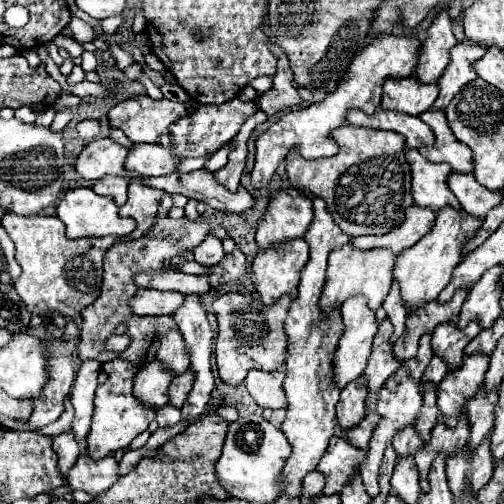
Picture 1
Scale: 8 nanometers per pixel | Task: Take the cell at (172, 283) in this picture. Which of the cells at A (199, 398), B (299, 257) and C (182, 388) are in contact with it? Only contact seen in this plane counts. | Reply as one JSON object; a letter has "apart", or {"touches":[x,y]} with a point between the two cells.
{"A":{"touches":[193,293]},"B":"apart","C":"apart"}

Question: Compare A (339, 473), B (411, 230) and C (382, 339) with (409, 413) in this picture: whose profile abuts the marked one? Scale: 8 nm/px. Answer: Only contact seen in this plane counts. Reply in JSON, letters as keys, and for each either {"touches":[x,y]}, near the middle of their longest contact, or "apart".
{"A":{"touches":[362,461]},"B":"apart","C":{"touches":[388,377]}}

